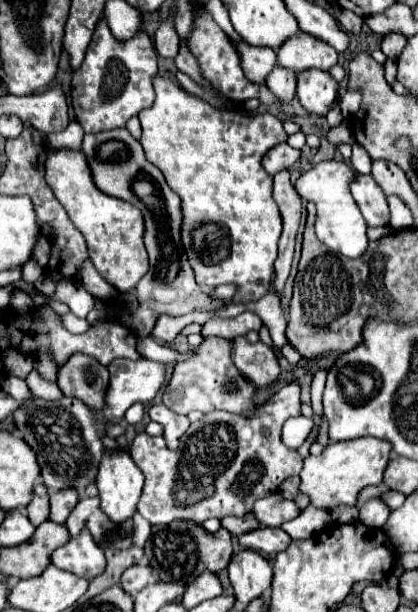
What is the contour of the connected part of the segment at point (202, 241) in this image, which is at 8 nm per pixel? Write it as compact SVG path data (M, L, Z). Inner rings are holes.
M155 77L153 79L153 87L155 87L155 101L149 109L143 109L139 113L139 121L141 121L141 127L143 127L143 135L141 135L141 145L145 149L145 155L147 159L161 169L161 173L165 175L169 187L181 197L181 207L183 207L183 229L181 229L181 239L183 239L183 245L185 245L185 251L187 251L187 257L189 257L189 263L195 271L195 279L199 285L209 285L209 287L217 287L217 285L237 285L237 293L235 293L235 303L253 303L257 299L261 299L265 293L269 293L271 285L273 285L273 275L275 275L275 257L277 257L277 243L279 243L279 237L281 237L281 213L279 213L279 207L275 205L275 199L271 195L271 189L273 189L273 177L263 169L261 165L261 159L263 155L277 143L283 143L287 141L287 133L283 131L283 125L277 117L269 115L269 113L259 113L259 115L244 115L239 111L233 109L215 109L211 107L209 103L193 97L193 95L187 95L183 89L179 89L179 85L175 85L173 81L169 79L161 79L161 77Z

